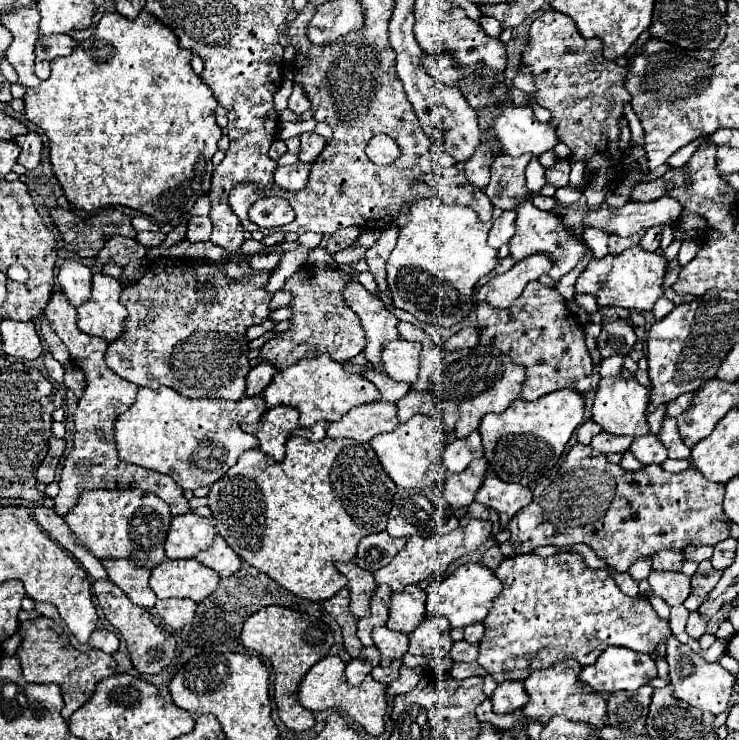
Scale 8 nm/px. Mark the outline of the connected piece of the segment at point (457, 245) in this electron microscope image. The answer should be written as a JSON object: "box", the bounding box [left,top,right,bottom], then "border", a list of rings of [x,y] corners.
{"box":[388,196,502,328],"border":[[[436,196],[418,200],[408,212],[408,224],[400,228],[388,268],[388,288],[396,308],[416,316],[422,324],[450,328],[472,310],[476,282],[498,264],[498,250],[486,244],[488,230],[502,214],[494,207],[491,222],[482,222],[468,206],[446,206]]]}

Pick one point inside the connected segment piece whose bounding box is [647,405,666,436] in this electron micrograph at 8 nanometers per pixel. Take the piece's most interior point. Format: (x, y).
(654, 419)

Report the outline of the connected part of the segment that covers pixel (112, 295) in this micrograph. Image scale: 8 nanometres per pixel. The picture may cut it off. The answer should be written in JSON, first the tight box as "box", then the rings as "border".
{"box":[76,272,128,342],"border":[[[104,272],[92,276],[92,296],[76,308],[82,332],[100,336],[106,342],[112,342],[122,334],[122,324],[128,312],[120,304],[120,290],[122,286],[116,278]]]}

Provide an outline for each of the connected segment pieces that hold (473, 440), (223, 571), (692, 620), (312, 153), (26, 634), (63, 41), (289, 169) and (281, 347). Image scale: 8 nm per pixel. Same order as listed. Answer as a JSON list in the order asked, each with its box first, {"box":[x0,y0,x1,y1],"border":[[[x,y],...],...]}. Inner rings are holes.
[{"box":[444,432,482,474],"border":[[[472,432],[466,438],[448,442],[444,450],[444,466],[450,474],[462,472],[474,458],[482,456],[482,442],[480,442],[480,432]]]},{"box":[196,536,242,578],"border":[[[216,536],[214,538],[214,544],[208,550],[200,552],[196,556],[196,560],[200,560],[204,566],[216,570],[222,578],[236,574],[240,570],[240,564],[242,564],[240,556],[220,536]]]},{"box":[686,612,708,640],"border":[[[690,612],[688,622],[686,622],[686,632],[688,632],[692,638],[698,640],[698,638],[706,632],[706,624],[708,624],[708,622],[704,622],[704,620],[698,616],[698,612]]]},{"box":[298,132,326,162],"border":[[[304,132],[300,136],[302,142],[302,150],[298,154],[300,162],[314,162],[318,152],[322,152],[326,148],[326,140],[322,136],[318,136],[316,132]]]},{"box":[16,620,116,720],"border":[[[24,620],[18,626],[18,634],[22,638],[16,656],[20,658],[24,678],[26,682],[56,682],[64,696],[64,708],[62,718],[68,720],[94,692],[96,684],[102,678],[108,678],[114,674],[116,662],[110,654],[104,654],[102,650],[90,650],[90,652],[78,652],[72,644],[66,644],[56,630],[52,630],[44,620]]]},{"box":[36,36,80,80],"border":[[[70,36],[40,38],[36,44],[36,76],[46,80],[50,76],[50,62],[58,56],[68,56],[80,42]]]},{"box":[274,164,310,192],"border":[[[292,164],[292,166],[278,166],[274,172],[274,184],[288,190],[288,192],[298,192],[300,188],[306,186],[310,174],[308,164]]]},{"box":[260,264,366,370],"border":[[[306,264],[296,274],[292,274],[286,280],[284,290],[292,292],[294,296],[294,300],[290,302],[290,320],[294,324],[284,334],[278,334],[274,340],[268,340],[262,346],[260,356],[272,362],[278,370],[288,368],[302,358],[316,358],[324,352],[328,352],[336,362],[348,362],[358,356],[366,346],[366,338],[360,318],[352,312],[352,308],[348,308],[346,300],[342,300],[342,288],[346,288],[348,280],[350,276],[340,268],[318,268],[312,264]]]}]

